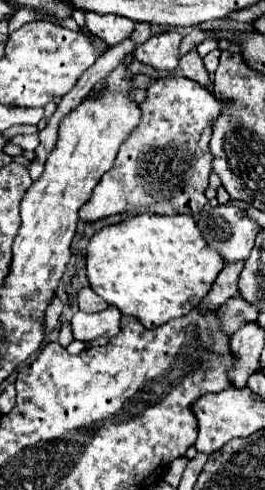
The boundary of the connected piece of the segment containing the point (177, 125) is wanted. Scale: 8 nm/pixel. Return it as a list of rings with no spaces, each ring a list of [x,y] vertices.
[[[158,78],[140,104],[142,118],[132,136],[120,144],[116,162],[96,184],[90,202],[80,208],[82,222],[98,222],[114,214],[196,214],[208,202],[204,192],[212,172],[208,148],[212,124],[224,104],[188,78]]]

